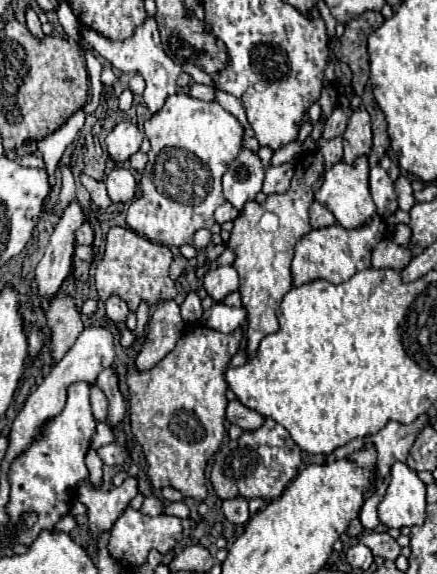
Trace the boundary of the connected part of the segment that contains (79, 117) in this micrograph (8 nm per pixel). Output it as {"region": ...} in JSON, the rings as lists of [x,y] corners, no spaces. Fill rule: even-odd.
{"region":[[[78,109],[60,129],[56,129],[52,135],[44,137],[42,141],[38,141],[38,149],[42,151],[42,157],[46,161],[48,167],[48,181],[54,187],[56,185],[56,169],[60,163],[60,157],[64,153],[64,149],[74,141],[74,137],[78,135],[78,131],[84,127],[86,121],[86,111]]]}

